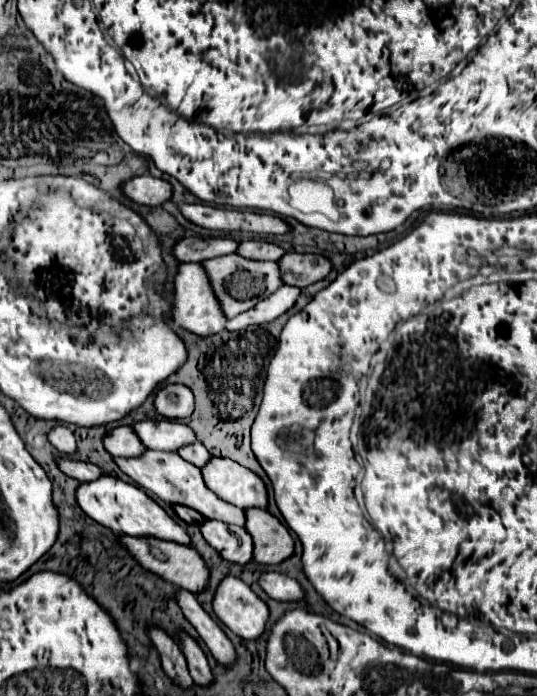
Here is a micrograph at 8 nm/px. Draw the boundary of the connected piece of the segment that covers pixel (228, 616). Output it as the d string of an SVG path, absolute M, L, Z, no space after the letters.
M226 576L214 596L216 616L240 638L256 640L264 632L270 610L250 586L234 576Z

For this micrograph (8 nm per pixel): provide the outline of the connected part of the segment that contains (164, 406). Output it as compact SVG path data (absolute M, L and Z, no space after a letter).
M166 384L156 394L156 410L166 418L186 418L194 412L194 396L182 384Z

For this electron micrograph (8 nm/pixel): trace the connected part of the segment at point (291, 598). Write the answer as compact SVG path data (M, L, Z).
M278 572L262 574L260 586L270 598L274 598L278 602L300 602L306 598L304 588L294 578L278 574Z

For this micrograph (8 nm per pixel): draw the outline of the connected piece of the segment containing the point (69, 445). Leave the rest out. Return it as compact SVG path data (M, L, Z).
M56 426L50 434L48 434L48 440L56 446L58 452L62 454L76 454L76 440L74 440L74 434L64 426Z

